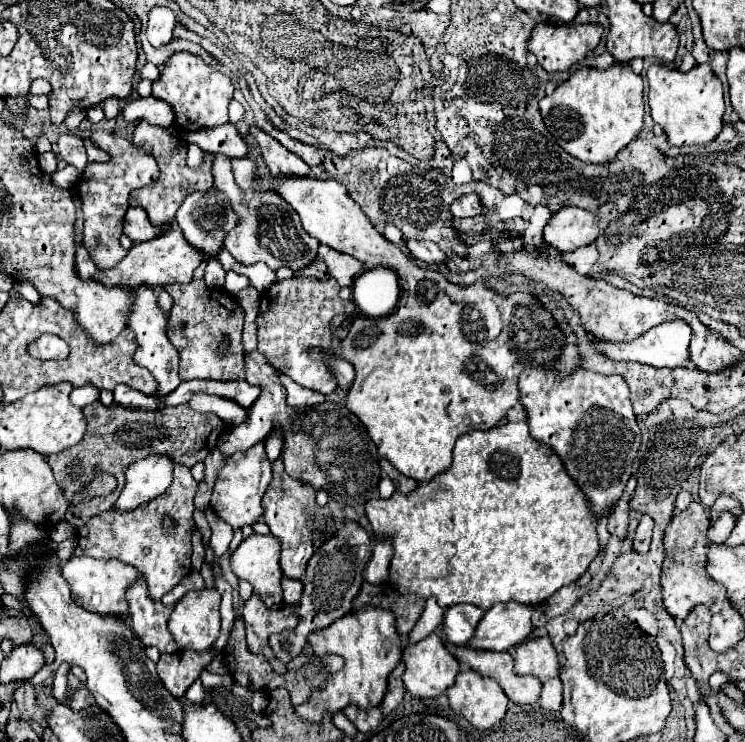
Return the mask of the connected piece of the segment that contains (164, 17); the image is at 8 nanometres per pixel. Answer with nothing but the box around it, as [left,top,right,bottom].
[148,7,176,47]

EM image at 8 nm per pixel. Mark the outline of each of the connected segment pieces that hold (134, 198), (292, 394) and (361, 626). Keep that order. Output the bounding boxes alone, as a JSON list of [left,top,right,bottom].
[[130,121,212,225],[278,371,325,407],[296,607,402,725]]

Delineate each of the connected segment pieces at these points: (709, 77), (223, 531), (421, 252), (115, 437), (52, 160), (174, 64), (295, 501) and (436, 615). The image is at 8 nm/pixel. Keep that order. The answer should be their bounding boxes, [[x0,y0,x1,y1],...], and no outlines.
[[648,65,724,145],[204,507,234,559],[408,239,448,265],[48,401,230,527],[38,151,56,175],[152,51,234,133],[262,459,336,579],[408,597,444,645]]

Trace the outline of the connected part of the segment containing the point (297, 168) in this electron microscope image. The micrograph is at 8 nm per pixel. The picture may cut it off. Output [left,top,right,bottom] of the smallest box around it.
[250,125,310,177]

